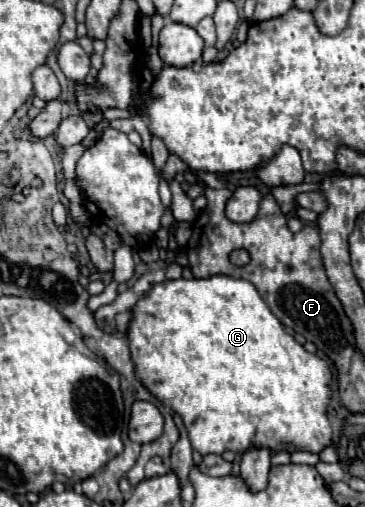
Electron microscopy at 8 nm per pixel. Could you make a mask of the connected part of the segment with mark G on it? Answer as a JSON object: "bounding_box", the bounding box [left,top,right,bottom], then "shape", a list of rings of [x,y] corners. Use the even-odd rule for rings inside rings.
{"bounding_box":[128,275,332,455],"shape":[[[228,275],[206,279],[180,277],[156,283],[132,309],[128,341],[136,379],[182,417],[192,449],[200,455],[222,455],[226,449],[244,453],[248,447],[256,447],[256,443],[264,443],[272,451],[306,449],[320,453],[332,443],[332,427],[326,417],[330,367],[284,331],[252,283]]]}

